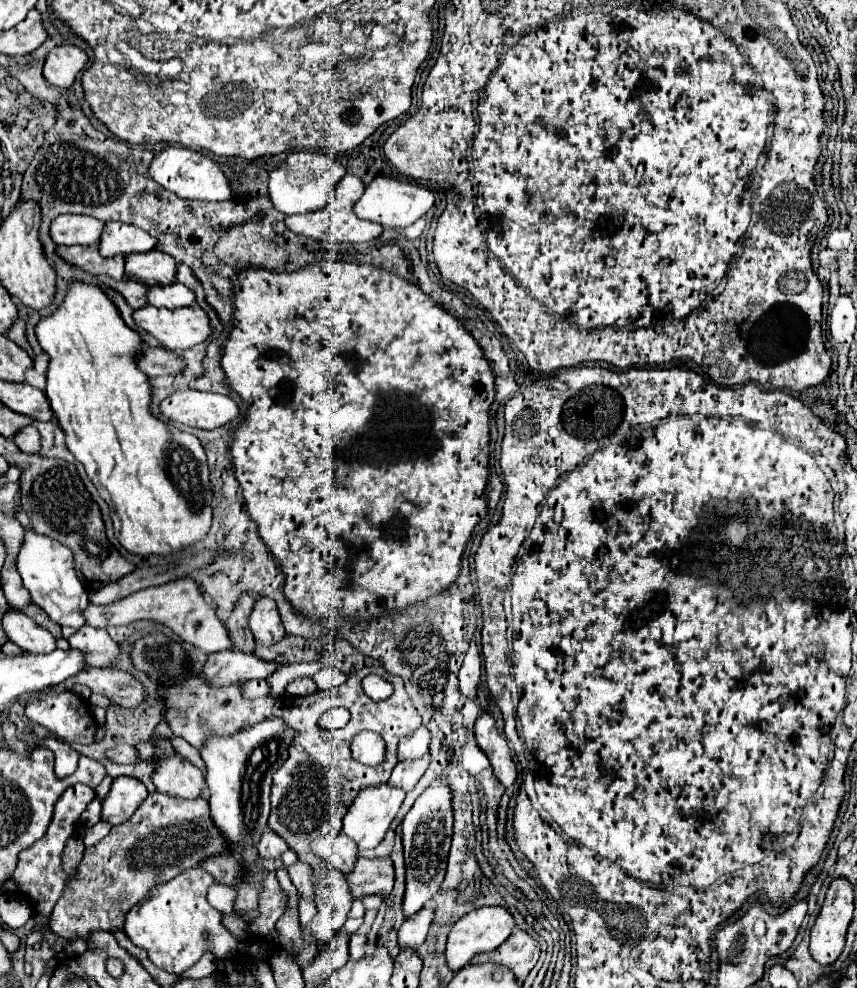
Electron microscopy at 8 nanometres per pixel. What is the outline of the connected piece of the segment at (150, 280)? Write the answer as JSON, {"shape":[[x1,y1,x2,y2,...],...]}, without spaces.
{"shape":[[159,250,125,256,125,276,147,286,163,286,175,282,175,260]]}

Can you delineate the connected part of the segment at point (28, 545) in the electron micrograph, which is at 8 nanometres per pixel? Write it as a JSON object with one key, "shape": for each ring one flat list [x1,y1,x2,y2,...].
{"shape":[[25,530,25,542,17,556,17,570,23,578,25,588,31,592,33,602,39,608,43,608,53,622,57,622,59,626,71,626,75,630,85,626,83,610,89,606,89,600,75,572,73,554,67,546,63,546,57,540,51,540,49,536,41,536,35,534,33,530]]}

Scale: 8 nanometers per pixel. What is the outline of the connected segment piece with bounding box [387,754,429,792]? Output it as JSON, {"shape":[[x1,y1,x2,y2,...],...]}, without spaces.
{"shape":[[425,754,419,760,411,760,411,762,399,762,393,768,393,774,389,778,389,786,395,788,405,788,407,792,419,782,419,778,425,774,425,768,429,766,429,754]]}

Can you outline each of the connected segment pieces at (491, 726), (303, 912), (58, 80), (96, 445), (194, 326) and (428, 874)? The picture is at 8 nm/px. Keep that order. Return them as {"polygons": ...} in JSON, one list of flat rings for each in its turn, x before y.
{"polygons":[[[483,714,483,716,477,718,475,736,477,736,479,748,489,758,489,762,493,766,493,774,497,776,497,780,505,788,513,786,513,782,517,778,517,766,515,766,515,762,511,758,507,740,497,732,495,720,489,714]],[[299,898,298,911,301,925,309,927,317,912,315,903,303,898]],[[61,44,53,48,43,66,43,78,47,84,69,90,77,72,85,66,87,54,77,46]],[[75,282,71,284,69,292,67,292,67,298,63,302,63,306,53,314,53,316,47,316,45,320,41,320,37,326,35,326,35,334,39,338,39,344,41,348,51,356,51,362,49,362,49,372,47,372,47,388,45,388,45,394,49,398,49,404,51,404,51,410,55,412,55,418,65,434,65,444,67,448,71,450,71,454,85,466,85,472,89,476,89,480,93,482,93,486,97,488,99,496,107,502,109,510,111,510,111,522,113,522,113,530,115,530,115,536,119,540,119,544,131,552,131,554,139,554,139,556,173,556,177,552,181,552,183,548,191,546,191,544,197,544,197,542,203,542,209,528,211,528,211,522,213,522,213,490,211,490,211,484,209,484,209,468,207,468,207,460,205,460,205,452,199,444,199,440,189,434,189,432,181,432,179,428,175,428,173,424,169,422,161,422,159,418,151,416,149,412,149,400,151,400,151,386,147,382,147,376,143,372,139,372,139,368,135,366,135,358,137,358,137,352,139,352,139,336,137,332,133,332,131,328,125,326,125,322,121,320,117,308,113,306,113,302,103,294,103,290,99,286,93,286,93,284,81,284,81,282]],[[147,304,133,312,133,320,139,328,157,338,163,348,173,352,193,348,195,344,205,342,211,334,209,318,199,306,167,310]],[[441,778,437,784,431,784,407,816,401,822,403,830,403,848,405,848,405,896,403,896,403,916,409,918,419,912,441,888,447,856,451,848,451,828,453,828,453,814,451,814,451,796,449,786]]]}

